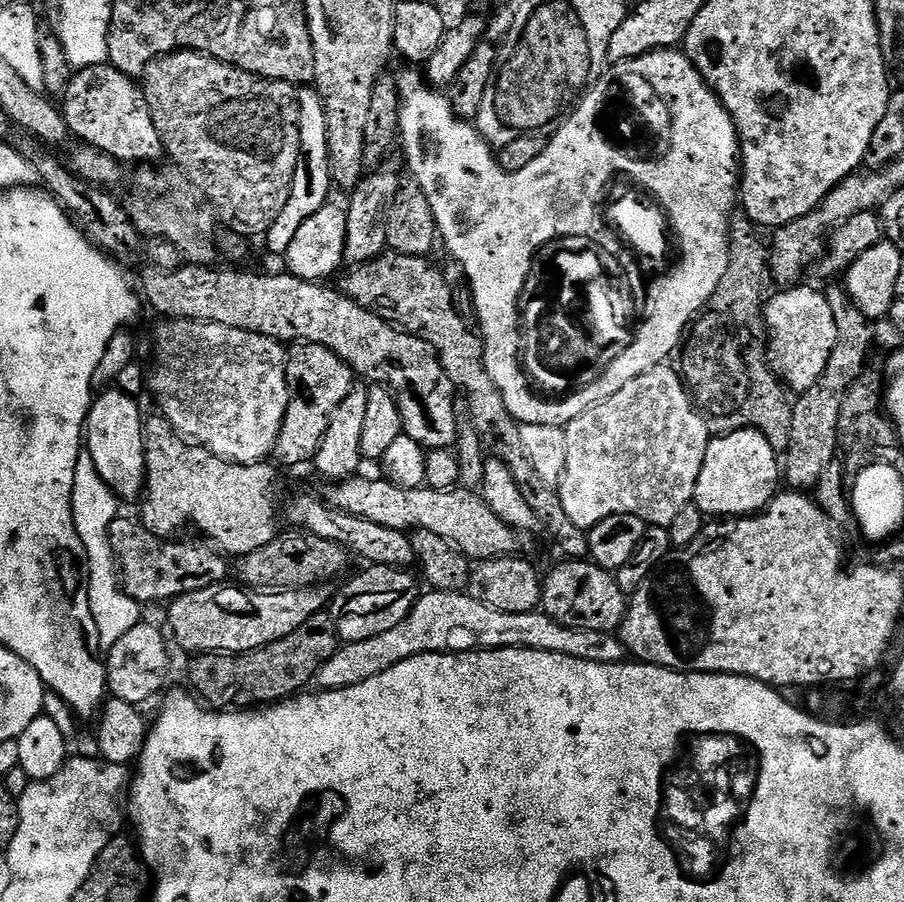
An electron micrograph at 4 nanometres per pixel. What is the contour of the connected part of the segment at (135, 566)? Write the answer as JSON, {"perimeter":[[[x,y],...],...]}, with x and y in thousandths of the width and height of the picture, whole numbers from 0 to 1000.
{"perimeter":[[[131,574],[126,578],[119,589],[119,604],[124,608],[125,619],[128,620],[137,657],[152,665],[155,671],[173,670],[176,665],[189,667],[212,655],[228,654],[229,651],[247,647],[253,642],[253,622],[249,613],[240,610],[233,602],[221,596],[178,596],[163,590],[159,582],[149,575],[146,576]]]}

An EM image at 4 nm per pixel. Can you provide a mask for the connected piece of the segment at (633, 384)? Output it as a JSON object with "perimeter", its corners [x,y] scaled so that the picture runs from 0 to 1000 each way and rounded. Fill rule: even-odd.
{"perimeter":[[[732,402],[726,408],[715,410],[715,415],[706,415],[706,419],[692,424],[692,428],[688,428],[688,432],[684,432],[684,437],[679,437],[679,441],[670,441],[666,447],[658,448],[656,452],[650,452],[644,459],[639,459],[639,463],[635,463],[631,469],[624,471],[626,521],[623,530],[619,531],[617,544],[622,565],[626,565],[626,574],[631,574],[631,579],[635,579],[635,583],[649,588],[662,579],[666,579],[666,574],[675,574],[679,569],[687,568],[710,574],[713,582],[738,585],[741,579],[746,579],[746,573],[754,567],[754,561],[767,558],[772,539],[772,525],[777,525],[777,512],[781,508],[781,499],[783,498],[785,470],[780,462],[774,460],[770,449],[767,448],[751,411],[747,407],[739,407],[738,402]]]}

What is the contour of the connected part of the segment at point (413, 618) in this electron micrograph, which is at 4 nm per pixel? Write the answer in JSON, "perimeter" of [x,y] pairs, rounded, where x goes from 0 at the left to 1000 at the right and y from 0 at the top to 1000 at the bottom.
{"perimeter":[[[473,654],[460,666],[454,681],[436,694],[436,698],[427,698],[427,703],[418,703],[418,707],[405,707],[400,712],[377,713],[372,724],[356,734],[347,758],[355,767],[378,765],[383,761],[396,761],[396,756],[405,756],[405,752],[414,752],[423,747],[423,743],[431,743],[431,738],[440,738],[440,734],[449,729],[472,723],[529,723],[545,718],[581,718],[592,723],[626,725],[626,729],[663,736],[688,736],[692,732],[690,713],[681,701],[635,698],[631,694],[622,694],[622,690],[613,690],[613,685],[600,676],[560,681],[529,667],[512,655]]]}

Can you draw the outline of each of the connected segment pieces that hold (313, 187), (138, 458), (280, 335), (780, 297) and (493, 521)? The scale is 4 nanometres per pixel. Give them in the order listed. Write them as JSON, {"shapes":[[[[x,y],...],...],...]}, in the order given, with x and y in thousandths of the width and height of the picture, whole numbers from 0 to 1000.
{"shapes":[[[[345,95],[333,96],[327,108],[330,109],[330,149],[332,150],[330,184],[325,188],[321,220],[315,231],[303,242],[303,246],[294,258],[298,277],[310,285],[317,280],[321,268],[325,268],[325,259],[330,259],[334,246],[338,246],[338,242],[343,242],[343,237],[347,237],[357,226],[364,225],[363,212],[368,212],[369,208],[361,157],[361,122],[356,109]]],[[[124,428],[103,442],[95,462],[95,500],[134,555],[149,555],[159,543],[159,466],[150,448],[147,440]]],[[[164,295],[160,296],[155,315],[153,310],[153,319],[163,340],[165,337],[177,353],[218,355],[220,359],[254,361],[300,377],[309,377],[319,384],[329,379],[361,384],[361,388],[374,392],[377,401],[385,405],[395,418],[404,417],[408,427],[424,428],[434,436],[445,463],[446,482],[456,486],[470,499],[500,497],[503,493],[507,481],[507,447],[504,448],[503,439],[507,439],[507,431],[498,424],[481,388],[465,373],[456,373],[439,364],[437,359],[418,353],[418,348],[396,339],[371,318],[362,319],[362,314],[335,310],[322,304],[282,306],[279,302],[256,302],[252,297],[239,296],[200,295],[191,302],[176,302]]],[[[877,317],[860,323],[860,328],[851,327],[845,339],[845,363],[850,375],[850,402],[854,411],[877,436],[890,435],[905,419],[909,419],[909,410],[914,410],[914,401],[918,401],[918,392],[927,375],[927,361],[923,361],[923,347],[918,345],[918,335],[910,323],[902,324],[890,317]]],[[[403,525],[368,535],[364,541],[367,542],[361,549],[362,558],[376,568],[418,579],[418,583],[427,583],[441,590],[460,585],[479,589],[509,608],[522,623],[545,621],[549,616],[565,616],[572,611],[571,586],[555,579],[555,574],[551,574],[546,565],[542,565],[534,549],[525,544],[481,545],[472,539],[445,542],[424,530],[406,532]]]]}

